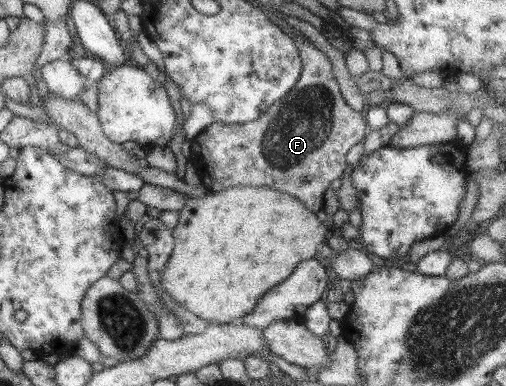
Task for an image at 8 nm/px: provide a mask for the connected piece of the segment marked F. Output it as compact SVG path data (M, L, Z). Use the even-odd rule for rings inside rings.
M292 36L296 44L302 69L298 81L288 93L275 101L258 119L248 123L222 124L212 122L191 140L191 154L187 158L192 163L201 186L216 193L230 187L254 185L268 187L274 191L295 197L310 213L316 213L324 208L323 195L330 182L342 177L347 165L346 152L364 140L369 131L366 121L360 112L354 111L345 104L339 92L339 87L333 76L332 66L327 55L312 47L306 39Z

